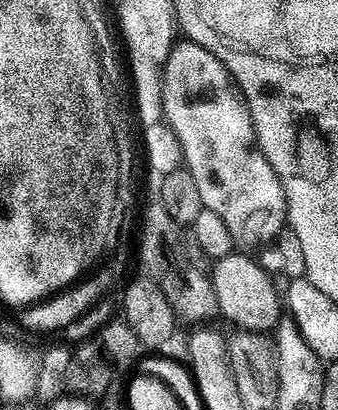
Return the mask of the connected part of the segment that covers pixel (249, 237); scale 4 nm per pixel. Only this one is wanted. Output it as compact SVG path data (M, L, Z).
M176 42L165 61L163 119L175 130L181 141L186 170L193 173L193 181L197 181L197 189L201 189L204 208L217 213L217 217L225 221L236 248L263 247L274 239L278 240L288 226L285 189L281 189L281 181L277 173L273 173L269 161L259 152L251 110L247 108L247 103L239 88L235 86L231 74L217 57L213 57L213 53L209 53L195 42Z

